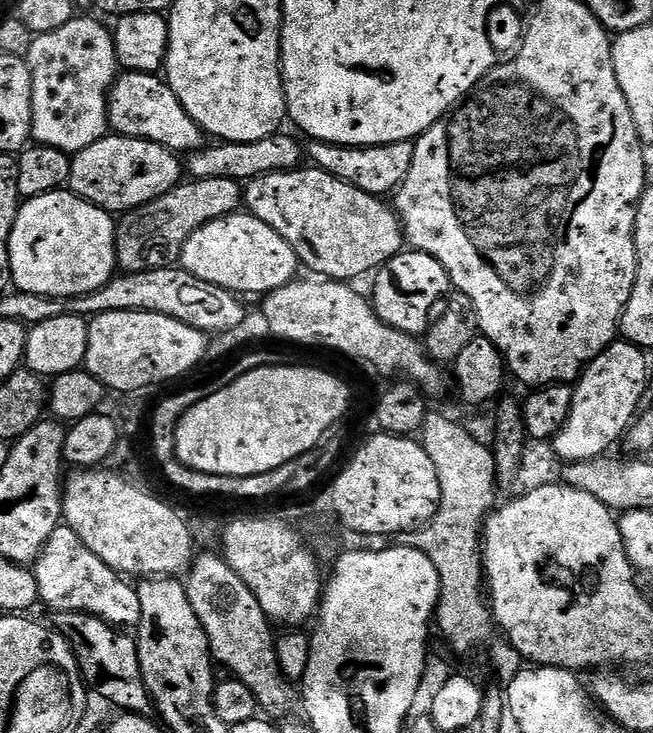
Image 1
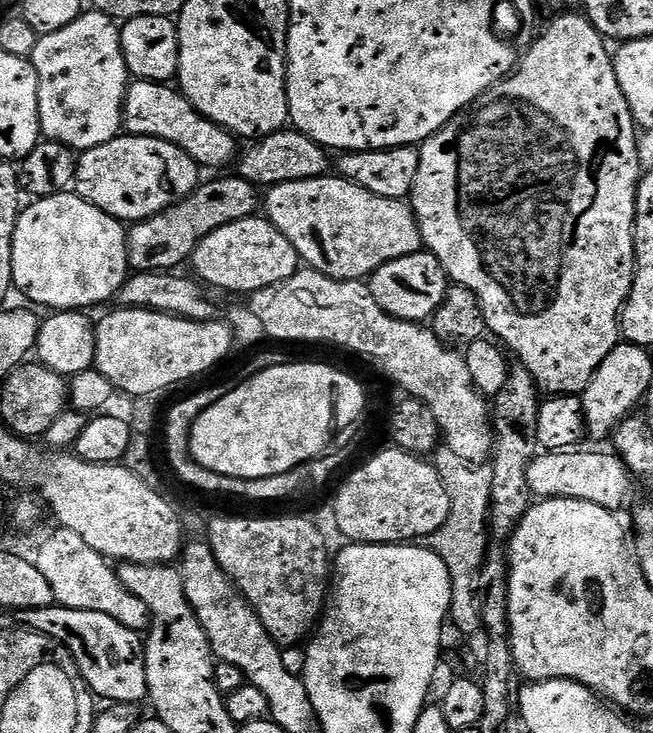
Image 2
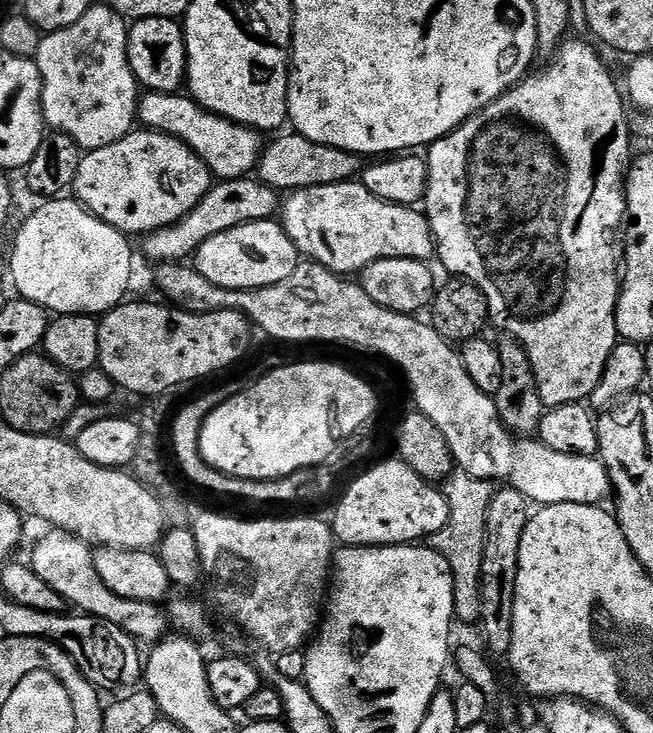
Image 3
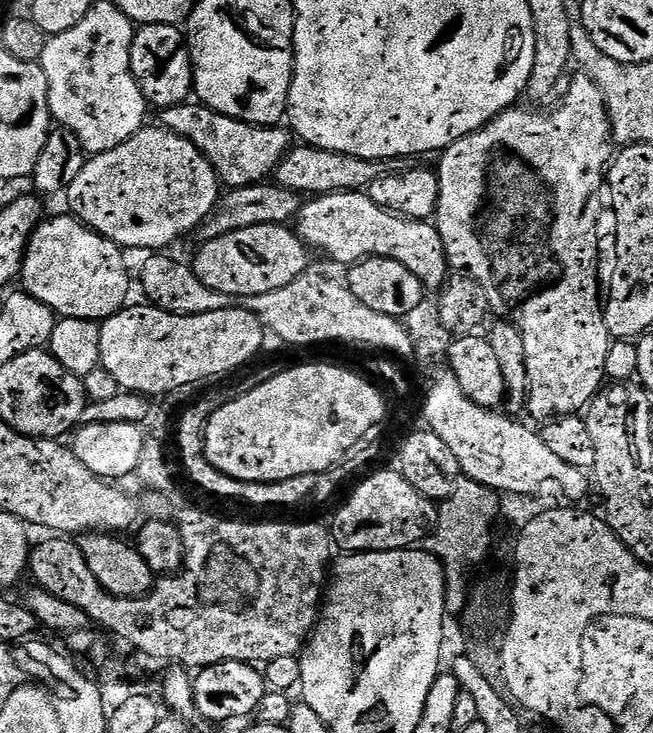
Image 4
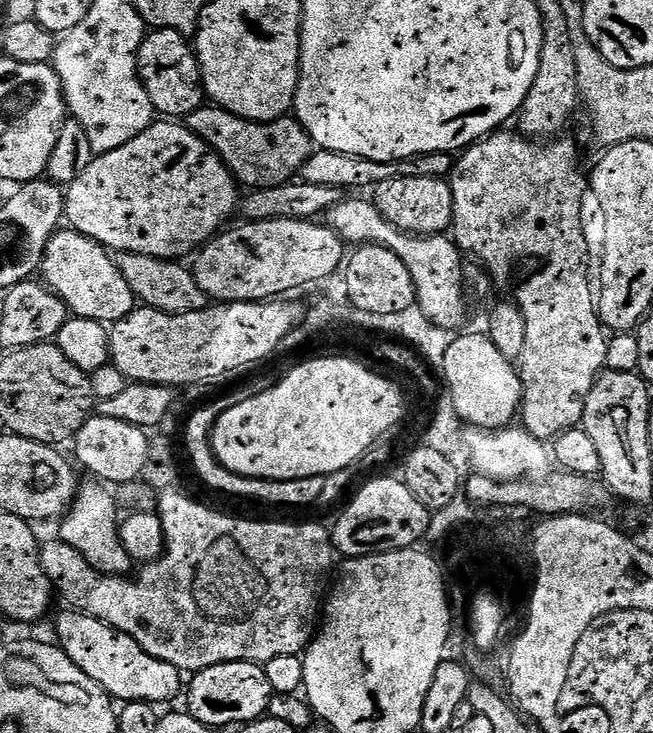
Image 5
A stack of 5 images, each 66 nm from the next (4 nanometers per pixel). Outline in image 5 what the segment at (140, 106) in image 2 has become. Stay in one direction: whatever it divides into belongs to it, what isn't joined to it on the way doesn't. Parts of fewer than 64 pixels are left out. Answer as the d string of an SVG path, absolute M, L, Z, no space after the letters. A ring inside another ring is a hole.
M202 106L188 115L186 126L207 142L241 185L267 186L295 181L300 167L312 157L314 151L308 132L294 118L248 120L225 108Z

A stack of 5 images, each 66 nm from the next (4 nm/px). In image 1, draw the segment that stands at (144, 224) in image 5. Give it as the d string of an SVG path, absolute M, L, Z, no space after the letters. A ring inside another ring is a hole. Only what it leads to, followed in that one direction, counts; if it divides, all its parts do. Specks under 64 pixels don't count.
M109 134L71 157L67 187L75 196L110 213L132 212L181 183L182 164L176 160L179 160L177 153L160 144Z

